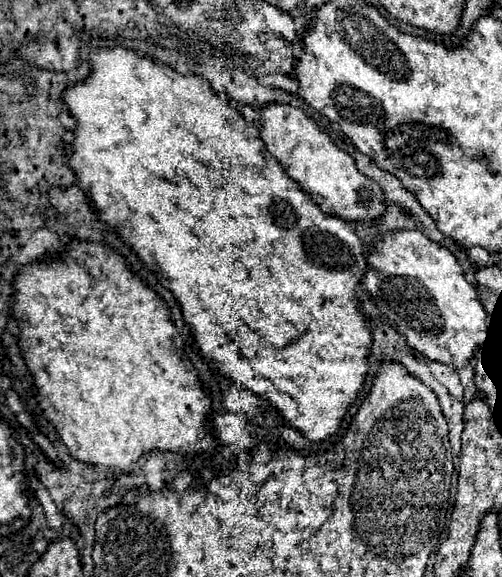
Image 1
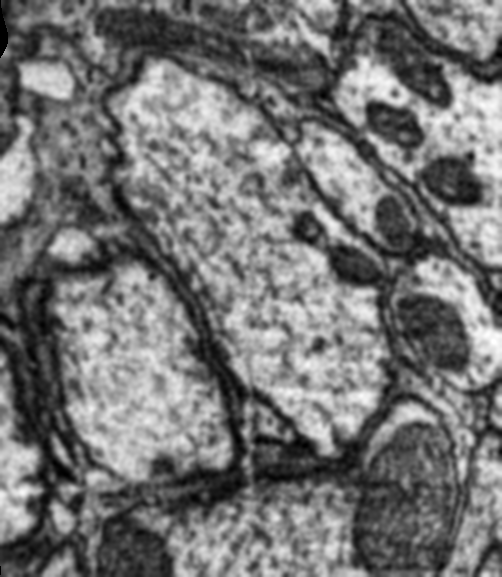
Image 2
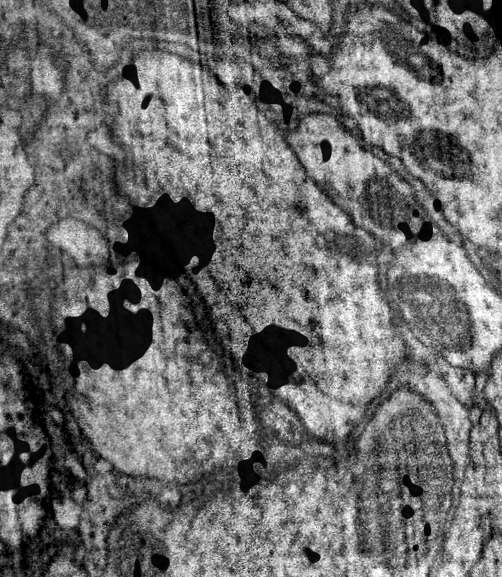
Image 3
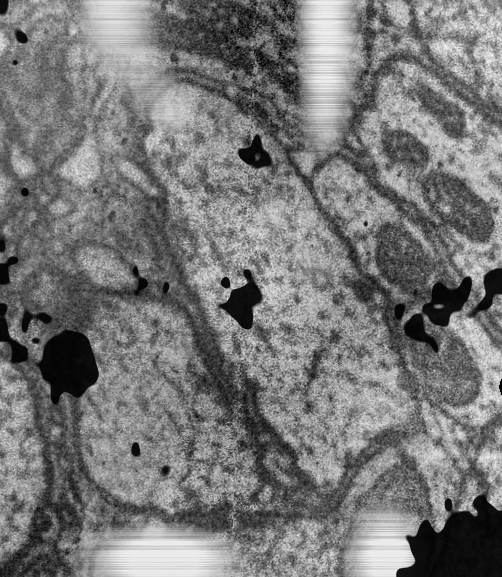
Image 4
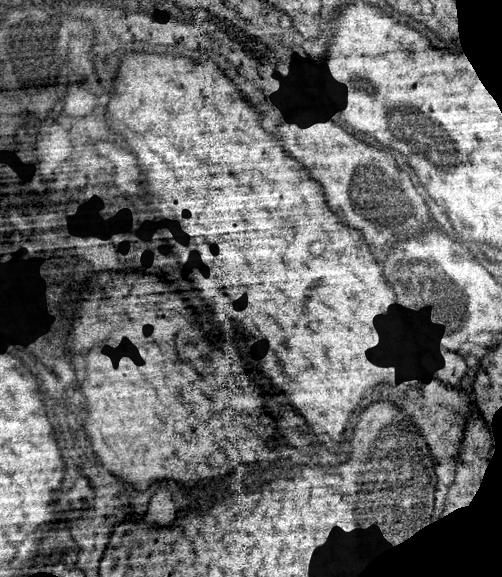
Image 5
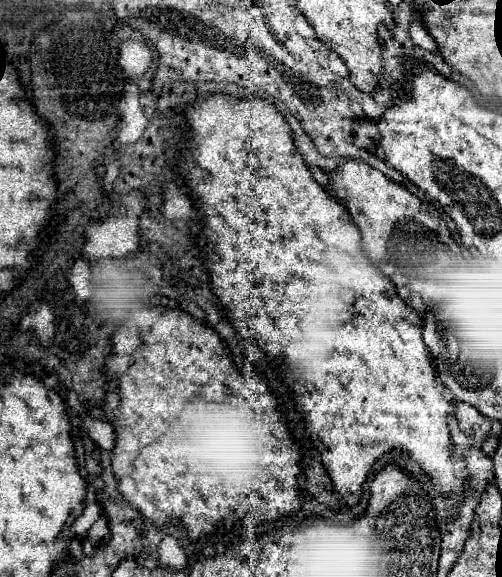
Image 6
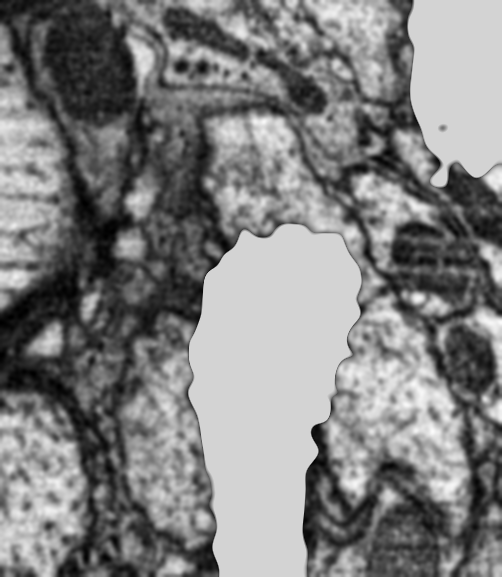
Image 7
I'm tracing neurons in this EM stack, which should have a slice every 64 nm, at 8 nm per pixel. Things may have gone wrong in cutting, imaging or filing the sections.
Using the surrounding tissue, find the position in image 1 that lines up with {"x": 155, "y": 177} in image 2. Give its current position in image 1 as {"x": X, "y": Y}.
{"x": 131, "y": 177}

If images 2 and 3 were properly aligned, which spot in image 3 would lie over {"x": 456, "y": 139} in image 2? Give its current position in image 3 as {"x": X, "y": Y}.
{"x": 439, "y": 111}

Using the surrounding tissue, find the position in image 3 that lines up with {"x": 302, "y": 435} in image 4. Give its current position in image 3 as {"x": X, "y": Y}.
{"x": 311, "y": 400}

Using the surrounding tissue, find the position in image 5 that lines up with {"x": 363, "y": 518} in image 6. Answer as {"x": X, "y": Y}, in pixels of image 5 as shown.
{"x": 352, "y": 472}

